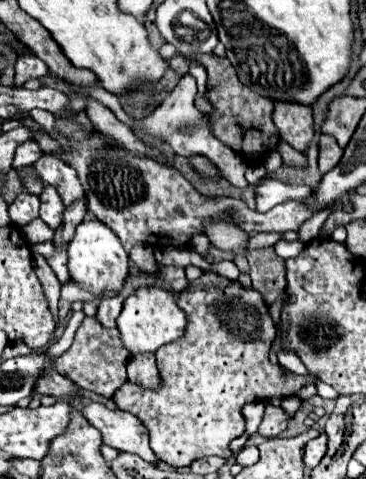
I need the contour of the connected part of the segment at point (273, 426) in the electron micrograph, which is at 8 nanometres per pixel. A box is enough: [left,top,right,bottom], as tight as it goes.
[258,407,290,437]

